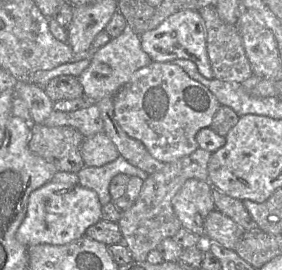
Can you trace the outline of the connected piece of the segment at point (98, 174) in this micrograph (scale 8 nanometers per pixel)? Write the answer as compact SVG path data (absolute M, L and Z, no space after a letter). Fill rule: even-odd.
M119 155L114 161L101 167L84 166L78 173L79 185L94 190L100 204L106 205L112 202L109 186L112 178L117 174L137 176L143 181L149 174L131 165L126 159Z

